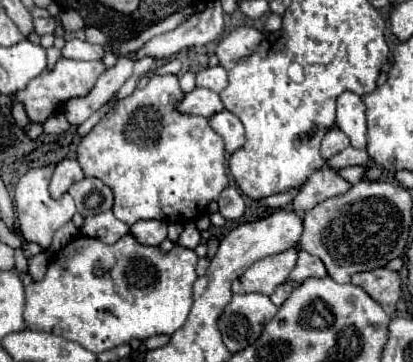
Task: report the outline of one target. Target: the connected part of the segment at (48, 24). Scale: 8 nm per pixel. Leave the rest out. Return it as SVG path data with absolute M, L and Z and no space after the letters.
M33 19L33 31L37 35L45 35L45 33L53 33L55 23L51 19Z

